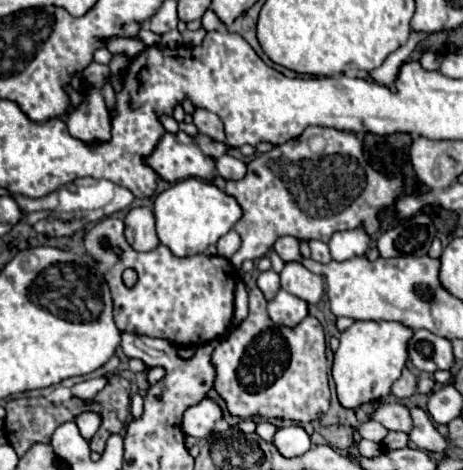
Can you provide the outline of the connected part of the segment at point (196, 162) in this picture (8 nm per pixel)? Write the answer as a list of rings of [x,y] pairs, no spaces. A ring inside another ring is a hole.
[[[178,131],[178,133],[164,133],[164,137],[160,137],[160,145],[156,145],[156,149],[148,157],[144,157],[144,163],[148,167],[152,167],[158,173],[158,177],[168,183],[188,179],[188,177],[212,181],[218,175],[216,159],[226,155],[228,151],[230,151],[230,145],[226,141],[212,141],[212,137],[208,137],[204,133],[190,137],[184,131]]]

